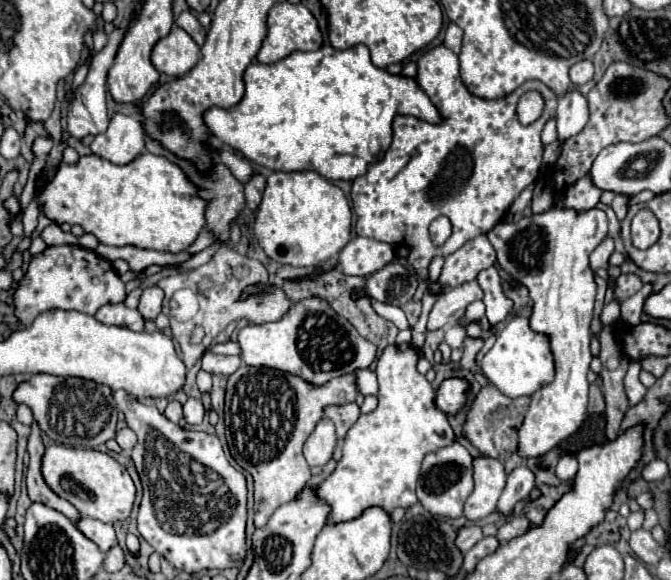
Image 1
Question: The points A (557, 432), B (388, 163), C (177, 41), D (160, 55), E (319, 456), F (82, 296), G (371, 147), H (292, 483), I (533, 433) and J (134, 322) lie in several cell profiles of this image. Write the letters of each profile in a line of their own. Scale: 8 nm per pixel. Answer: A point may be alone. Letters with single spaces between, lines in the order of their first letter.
A I
B
C D
E
F
G
H
J

